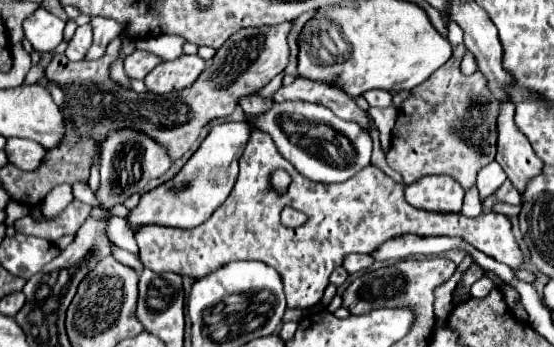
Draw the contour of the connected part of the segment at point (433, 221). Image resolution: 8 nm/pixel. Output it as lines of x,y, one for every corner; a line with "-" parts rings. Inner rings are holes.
255,131
239,159
239,177
231,195
205,223
193,229
141,225
135,229
135,239
139,239
141,263
155,273
173,271
201,279
231,261
263,261
279,271
289,309
309,309
317,305
329,285
329,275
349,253
373,253
381,243
403,233
461,237
495,261
505,263
511,269
521,267
525,255
515,241
511,221
505,215
481,213
479,217
469,219
461,213
423,213
423,209
415,209
405,201
403,189
403,183
393,181
375,165
369,165
363,173
357,173
345,183
313,183
279,155
267,133
-
277,167
293,177
285,195
277,195
269,187
269,175
-
283,207
293,207
309,215
307,225
299,229
283,227
279,217

